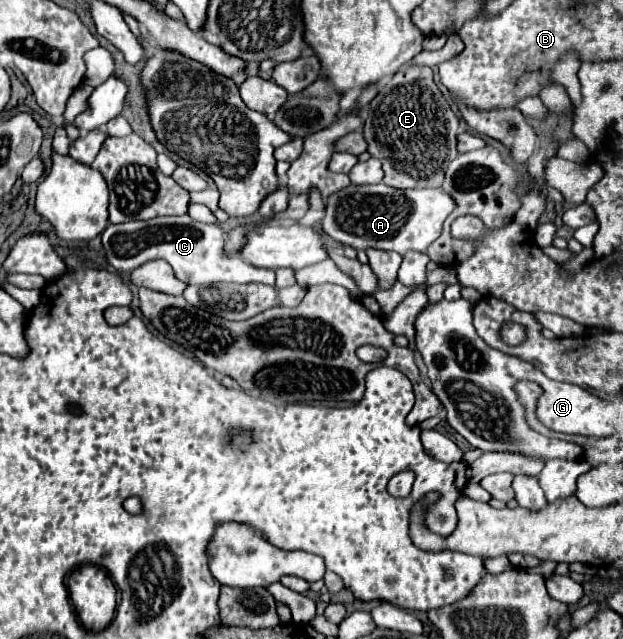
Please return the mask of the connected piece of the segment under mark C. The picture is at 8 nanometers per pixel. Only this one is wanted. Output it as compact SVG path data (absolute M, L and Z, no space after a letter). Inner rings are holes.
M188 214L184 216L158 216L146 222L124 222L110 224L102 234L102 246L106 252L106 260L118 272L132 272L146 262L166 260L176 278L184 284L202 284L212 286L218 282L234 282L234 284L268 284L274 286L276 274L274 270L258 268L244 264L238 256L226 258L222 254L222 230L218 224L202 224L192 220Z

